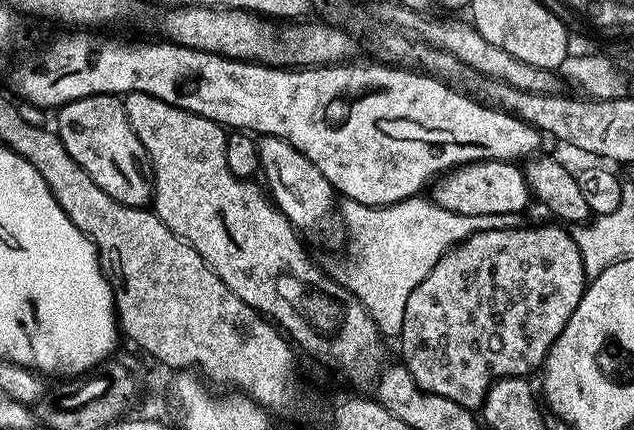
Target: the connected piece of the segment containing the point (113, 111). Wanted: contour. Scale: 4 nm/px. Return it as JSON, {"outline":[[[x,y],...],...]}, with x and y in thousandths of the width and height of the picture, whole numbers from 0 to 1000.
{"outline":[[[139,223],[88,253],[87,305],[106,358],[181,470],[208,484],[227,484],[241,451],[237,402],[232,398],[229,344],[213,302],[207,302],[197,247],[189,223]]]}

